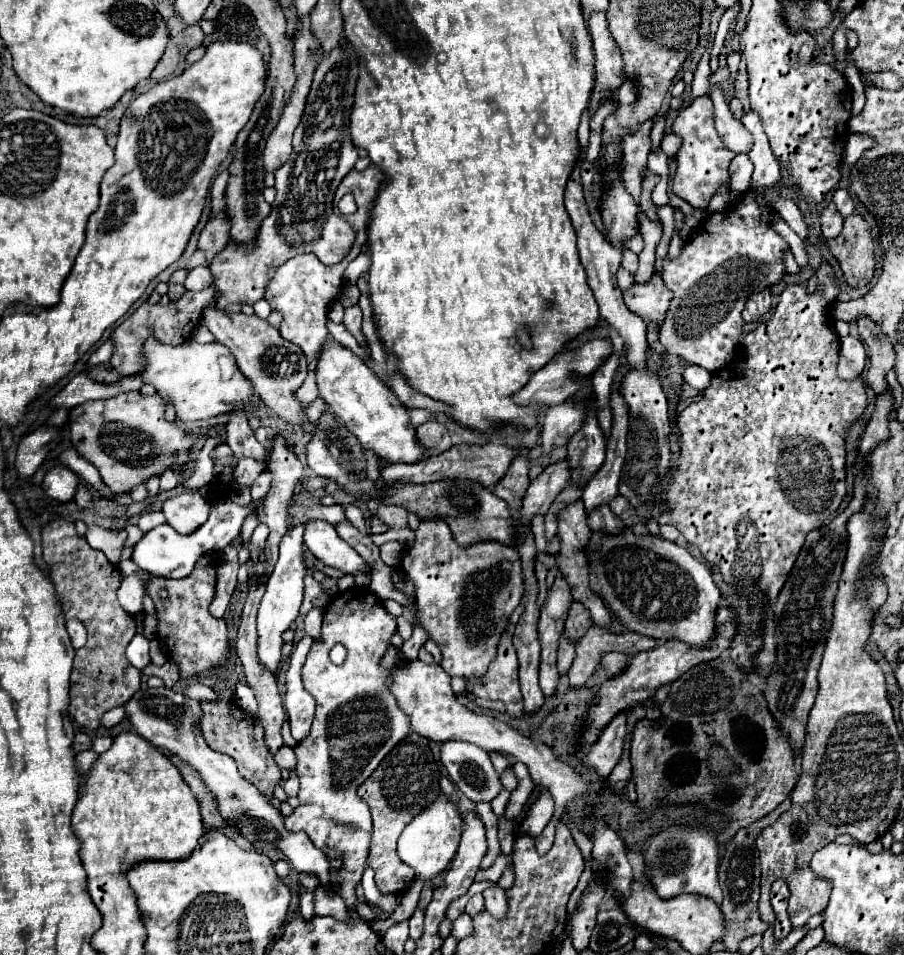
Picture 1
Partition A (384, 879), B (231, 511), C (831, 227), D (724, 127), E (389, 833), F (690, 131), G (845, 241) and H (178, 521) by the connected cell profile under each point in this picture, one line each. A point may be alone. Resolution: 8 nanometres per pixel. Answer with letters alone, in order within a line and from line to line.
A E
B
C
D
F
G
H

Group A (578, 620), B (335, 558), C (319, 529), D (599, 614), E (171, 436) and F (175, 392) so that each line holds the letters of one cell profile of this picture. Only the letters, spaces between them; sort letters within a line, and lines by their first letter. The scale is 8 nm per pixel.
A
B C
D
E
F

